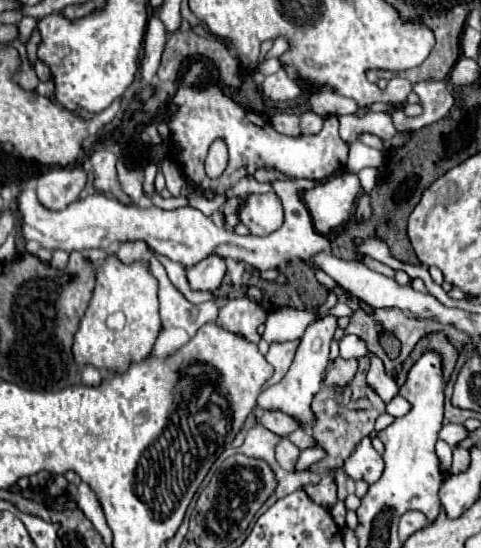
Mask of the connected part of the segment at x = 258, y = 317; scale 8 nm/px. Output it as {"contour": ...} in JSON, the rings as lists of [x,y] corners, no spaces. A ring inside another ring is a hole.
{"contour":[[[248,297],[228,301],[220,309],[218,319],[216,319],[216,323],[220,327],[228,329],[230,333],[240,333],[240,337],[244,337],[246,341],[252,341],[252,343],[260,341],[256,327],[264,321],[266,321],[266,313],[256,303],[252,303]]]}

